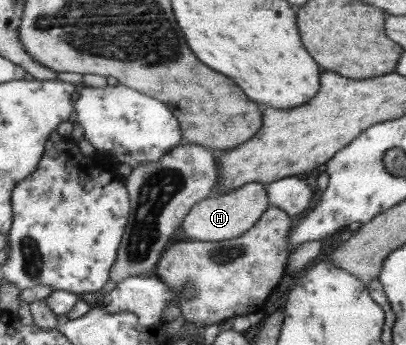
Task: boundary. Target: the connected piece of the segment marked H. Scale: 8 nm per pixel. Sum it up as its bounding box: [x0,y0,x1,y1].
[182,183,269,241]

